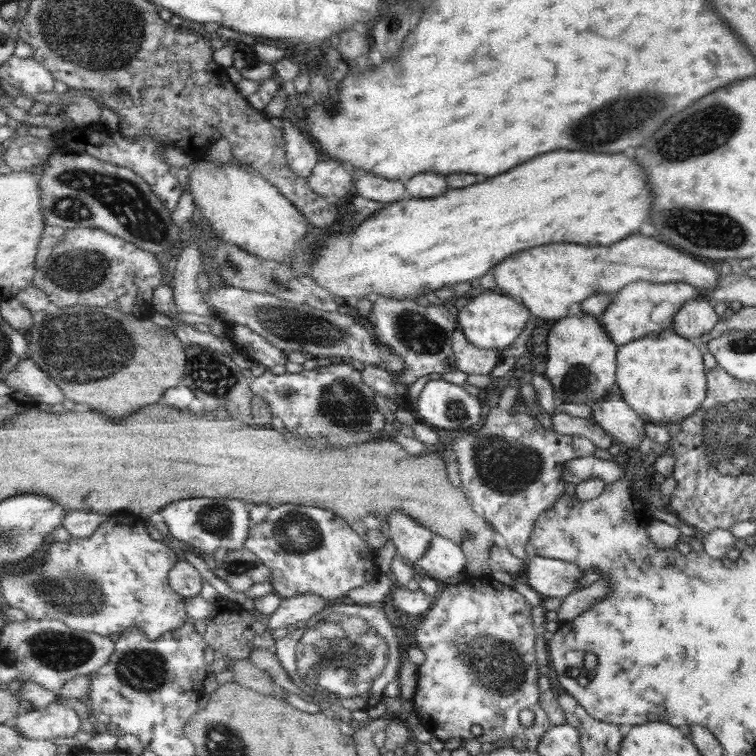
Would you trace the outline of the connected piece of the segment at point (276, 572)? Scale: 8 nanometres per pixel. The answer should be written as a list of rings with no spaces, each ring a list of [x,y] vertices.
[[[282,504],[271,509],[265,522],[253,524],[245,548],[257,554],[273,572],[274,590],[281,598],[317,593],[325,599],[347,597],[349,591],[380,578],[375,548],[367,544],[334,510]]]

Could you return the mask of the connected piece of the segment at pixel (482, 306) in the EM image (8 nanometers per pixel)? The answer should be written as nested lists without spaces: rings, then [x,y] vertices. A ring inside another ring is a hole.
[[[487,290],[479,296],[475,294],[470,304],[466,304],[457,314],[460,329],[465,332],[467,339],[483,350],[501,350],[511,346],[521,336],[532,315],[531,309],[525,304],[504,295],[503,292],[493,290]]]

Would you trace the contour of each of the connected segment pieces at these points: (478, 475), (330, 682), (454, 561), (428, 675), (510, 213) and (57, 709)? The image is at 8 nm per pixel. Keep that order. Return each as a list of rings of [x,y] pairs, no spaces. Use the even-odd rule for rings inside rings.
[[[491,408],[485,424],[472,431],[462,432],[459,438],[453,438],[451,444],[446,447],[457,461],[462,487],[473,501],[474,509],[493,523],[495,529],[504,537],[509,551],[525,560],[528,560],[525,546],[530,543],[539,516],[545,510],[553,508],[569,488],[569,481],[565,481],[566,464],[575,458],[593,456],[597,448],[598,446],[587,438],[567,436],[554,429],[545,428],[535,415],[529,412],[513,413],[501,408]]]
[[[333,604],[307,628],[281,634],[276,645],[277,656],[295,684],[330,706],[341,704],[350,711],[375,708],[385,688],[399,679],[404,659],[401,640],[377,604]]]
[[[435,534],[427,554],[415,562],[414,566],[425,576],[442,582],[464,574],[467,566],[467,556],[458,543]]]
[[[489,576],[481,579],[465,578],[460,583],[447,585],[435,594],[433,608],[427,610],[415,626],[414,645],[427,653],[427,660],[419,665],[419,691],[413,698],[415,713],[433,736],[443,741],[457,737],[467,740],[476,738],[483,744],[519,738],[528,750],[537,751],[545,733],[555,728],[556,724],[551,722],[541,706],[541,672],[535,656],[537,630],[533,626],[531,614],[533,606],[521,592]],[[523,710],[533,712],[532,725],[521,724],[519,716]]]
[[[557,150],[533,158],[531,162],[495,176],[483,184],[469,188],[449,188],[439,198],[402,198],[385,204],[351,234],[329,233],[318,242],[319,258],[311,264],[275,262],[272,272],[277,281],[284,282],[286,273],[299,277],[311,275],[320,286],[333,292],[338,301],[358,298],[395,296],[398,300],[415,299],[417,295],[453,287],[460,282],[485,277],[497,264],[515,252],[551,242],[569,242],[580,245],[611,246],[623,238],[637,234],[645,222],[651,222],[651,184],[647,170],[625,154],[591,154]]]
[[[55,701],[48,707],[21,713],[13,724],[25,737],[51,740],[61,736],[75,736],[83,726],[83,717],[71,706]]]

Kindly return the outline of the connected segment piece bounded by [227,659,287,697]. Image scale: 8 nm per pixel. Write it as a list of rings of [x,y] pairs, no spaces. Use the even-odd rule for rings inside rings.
[[[249,659],[227,661],[232,665],[234,680],[239,684],[264,695],[282,697],[287,693],[287,690],[281,688],[267,671],[257,667],[253,661],[249,661]]]

